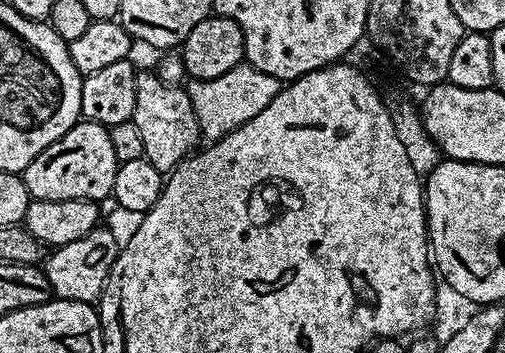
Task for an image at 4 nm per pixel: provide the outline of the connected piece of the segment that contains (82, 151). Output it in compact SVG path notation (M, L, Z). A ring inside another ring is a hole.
M80 120L61 140L49 144L21 171L25 188L34 200L89 200L102 203L112 197L113 180L119 160L114 154L113 140L108 127Z

